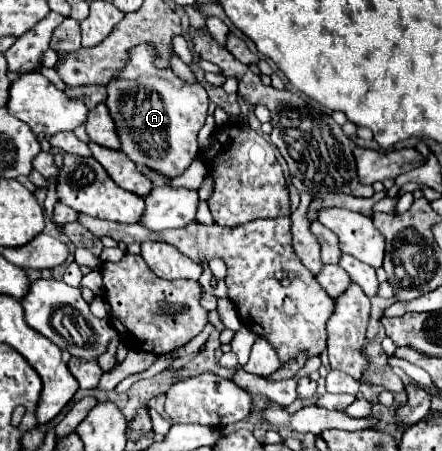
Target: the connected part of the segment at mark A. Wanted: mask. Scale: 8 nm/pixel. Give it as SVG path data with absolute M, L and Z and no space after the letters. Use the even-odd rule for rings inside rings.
M149 42L129 50L129 62L105 86L105 106L113 122L117 122L121 150L137 166L147 166L167 178L177 178L199 154L197 134L205 124L209 98L197 80L185 82L171 68L157 68L157 58L157 50Z

